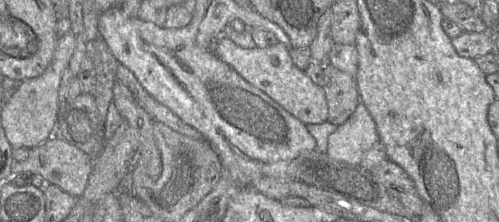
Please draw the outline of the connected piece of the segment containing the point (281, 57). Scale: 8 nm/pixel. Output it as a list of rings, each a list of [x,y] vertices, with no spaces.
[[[220,36],[214,42],[213,52],[249,84],[260,89],[304,124],[321,124],[327,121],[328,105],[323,88],[316,85],[303,70],[294,65],[289,47],[285,44],[278,42],[267,48],[245,49],[230,38]]]

